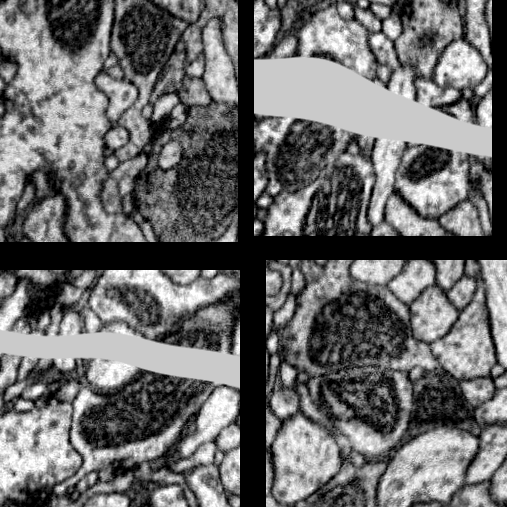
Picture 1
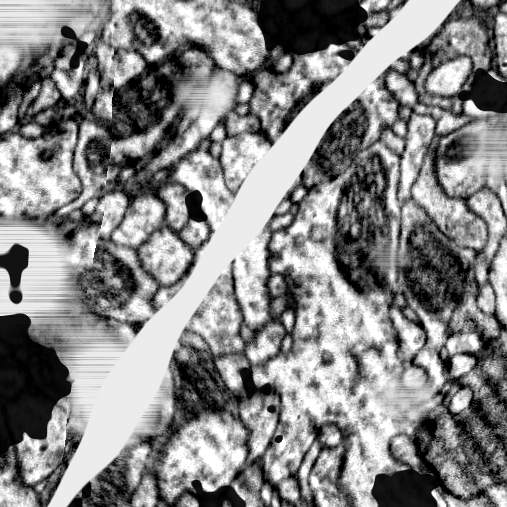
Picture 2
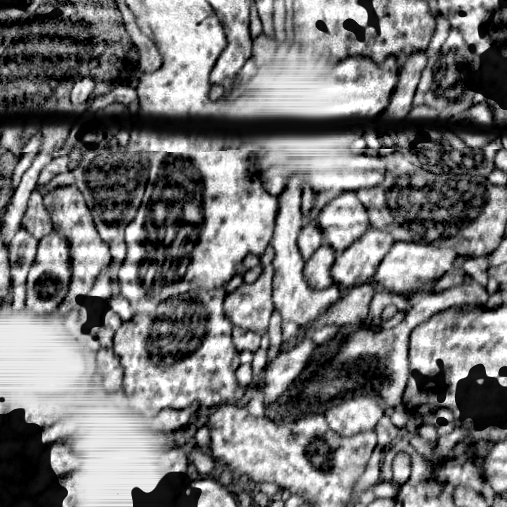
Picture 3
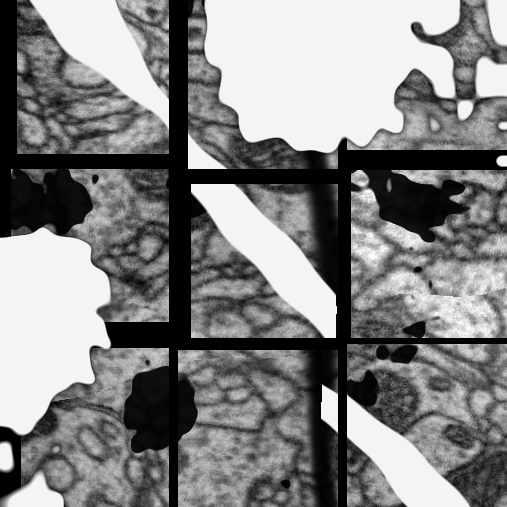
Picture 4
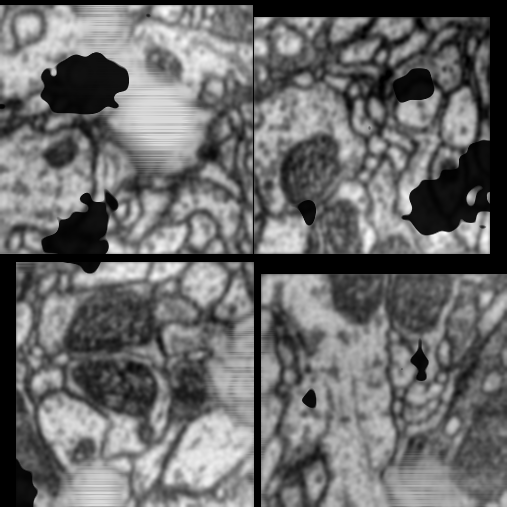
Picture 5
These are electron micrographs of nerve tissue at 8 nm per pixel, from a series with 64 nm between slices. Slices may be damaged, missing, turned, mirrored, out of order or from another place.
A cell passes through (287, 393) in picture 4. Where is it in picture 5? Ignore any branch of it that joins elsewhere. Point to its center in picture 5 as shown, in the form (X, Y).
(156, 203)

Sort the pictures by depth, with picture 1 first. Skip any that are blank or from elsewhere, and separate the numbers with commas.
1, 2, 3, 5, 4

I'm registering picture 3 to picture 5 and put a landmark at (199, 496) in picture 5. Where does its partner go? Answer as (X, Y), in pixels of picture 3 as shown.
(354, 55)

